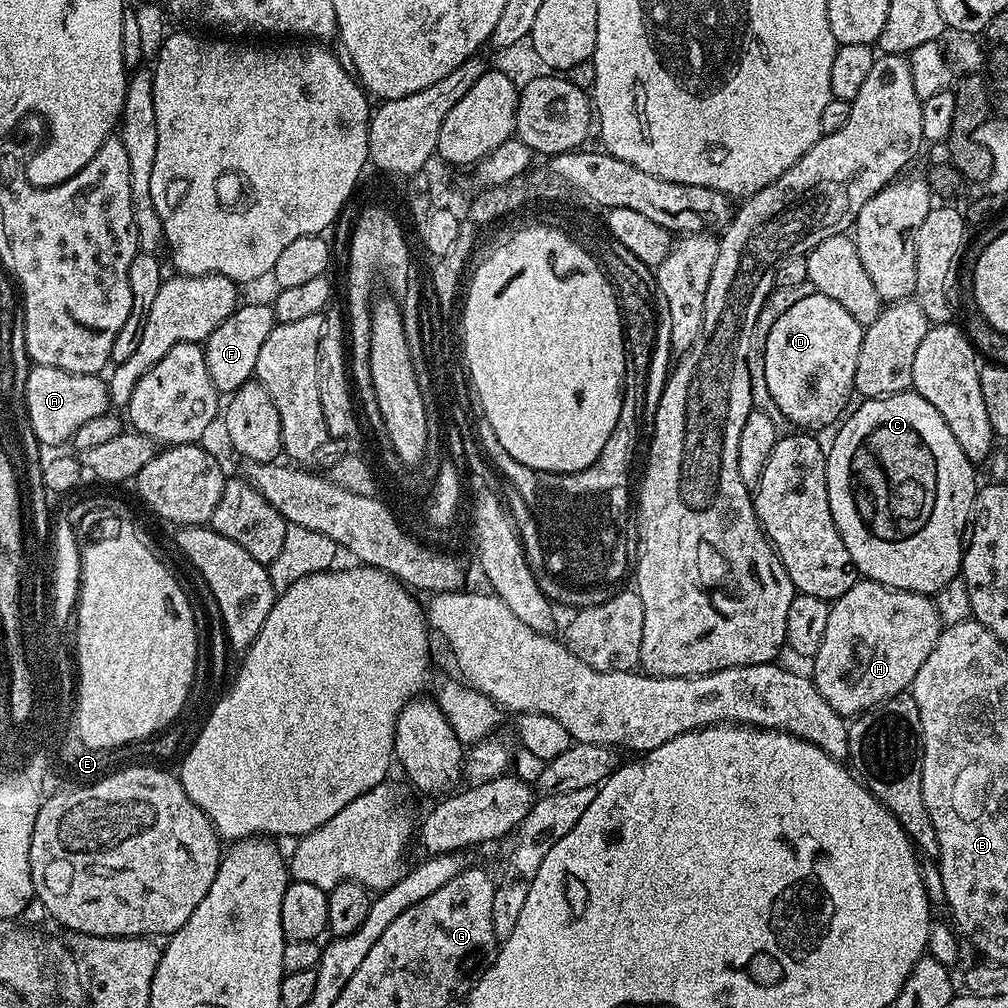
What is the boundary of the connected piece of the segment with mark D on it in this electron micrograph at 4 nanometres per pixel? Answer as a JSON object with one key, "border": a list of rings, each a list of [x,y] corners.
{"border":[[[815,290],[809,291],[809,293],[809,296],[804,296],[801,300],[794,301],[793,304],[769,326],[768,337],[764,340],[764,384],[768,387],[768,396],[776,403],[777,410],[780,411],[790,423],[797,424],[797,426],[800,427],[797,429],[800,430],[816,430],[812,428],[824,428],[827,424],[832,423],[832,425],[835,425],[837,421],[845,415],[846,409],[849,407],[848,399],[854,396],[854,370],[858,370],[858,350],[862,350],[862,338],[864,337],[865,329],[865,325],[859,324],[854,318],[854,314],[850,314],[850,310],[845,310],[844,307],[838,306],[838,302],[834,302],[834,298],[826,298],[826,294]]]}

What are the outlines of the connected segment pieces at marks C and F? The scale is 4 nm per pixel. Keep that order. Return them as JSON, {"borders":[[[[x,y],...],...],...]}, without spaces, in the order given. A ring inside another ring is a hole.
{"borders":[[[[914,390],[868,398],[860,403],[864,404],[853,407],[852,417],[850,412],[835,429],[832,448],[830,444],[826,452],[830,514],[834,514],[838,534],[842,534],[842,542],[846,542],[846,550],[850,550],[850,558],[861,577],[907,592],[940,592],[942,586],[962,572],[966,529],[978,491],[977,469],[962,454],[962,446],[950,434],[950,426],[946,426],[942,414]]],[[[241,303],[235,312],[229,314],[208,335],[208,339],[202,344],[204,361],[217,393],[231,394],[253,379],[258,362],[258,350],[262,350],[262,342],[270,338],[270,330],[274,330],[276,325],[276,316],[272,313],[271,303]]]]}

